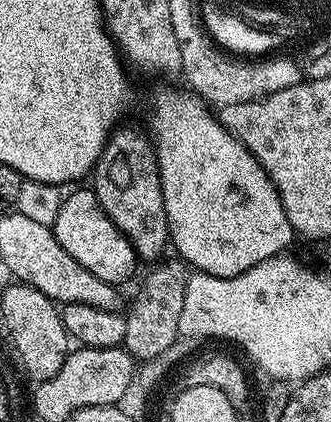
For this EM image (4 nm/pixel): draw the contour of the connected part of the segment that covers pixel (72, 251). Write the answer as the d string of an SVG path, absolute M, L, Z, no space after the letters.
M81 188L70 189L73 191L62 197L61 207L51 227L52 232L59 240L59 244L63 244L63 249L74 260L79 260L79 264L83 264L87 272L99 276L99 280L107 280L111 285L120 287L121 282L127 281L136 272L137 266L139 267L137 254L133 251L127 236L111 220L111 216L103 212L92 189L77 189Z

